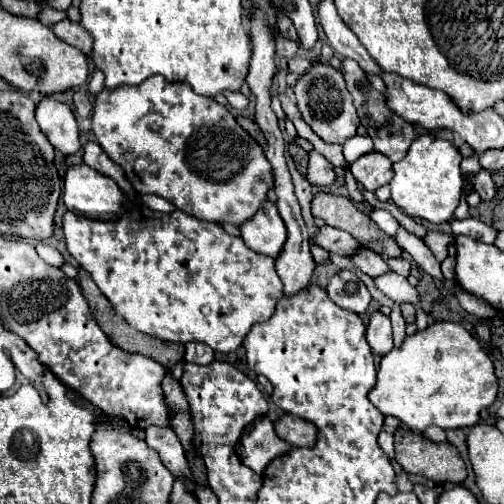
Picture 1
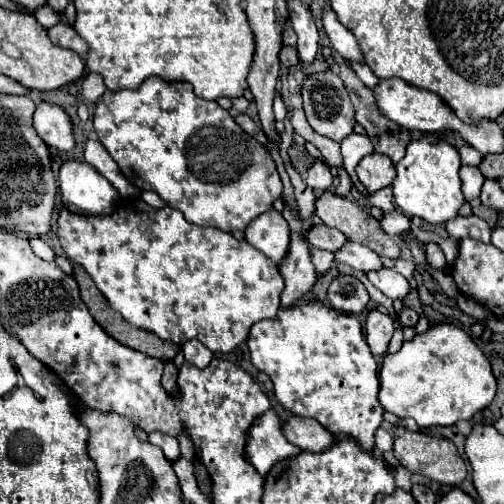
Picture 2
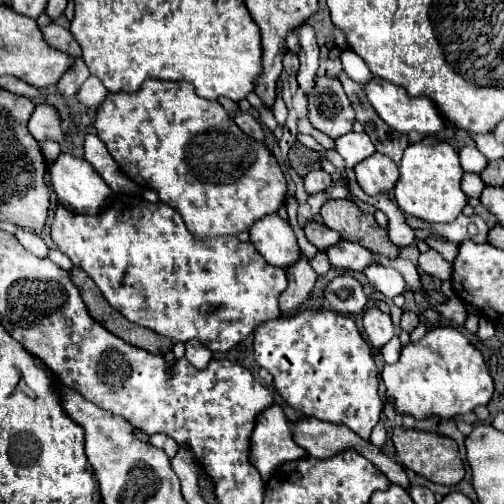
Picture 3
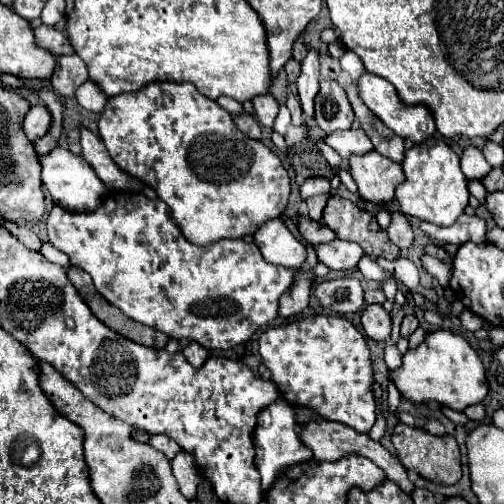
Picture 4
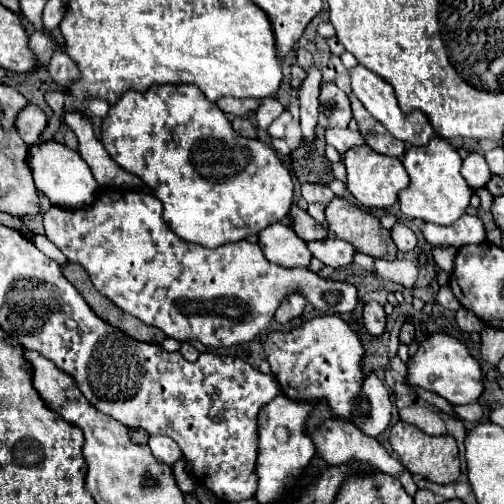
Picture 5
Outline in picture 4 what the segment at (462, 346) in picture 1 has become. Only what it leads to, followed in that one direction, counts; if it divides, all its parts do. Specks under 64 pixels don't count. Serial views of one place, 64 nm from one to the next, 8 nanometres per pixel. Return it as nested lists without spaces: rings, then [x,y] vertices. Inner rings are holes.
[[[448,330],[430,332],[416,350],[406,352],[402,362],[402,368],[390,372],[390,378],[400,394],[414,402],[434,400],[452,410],[464,410],[470,404],[482,402],[488,394],[488,380],[478,354],[462,336]]]

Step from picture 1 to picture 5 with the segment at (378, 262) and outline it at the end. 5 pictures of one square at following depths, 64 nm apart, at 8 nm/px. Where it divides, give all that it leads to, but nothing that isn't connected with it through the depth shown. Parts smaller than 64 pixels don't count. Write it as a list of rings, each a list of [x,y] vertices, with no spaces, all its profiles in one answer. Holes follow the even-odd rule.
[[[326,238],[326,240],[312,240],[308,242],[308,250],[312,252],[314,258],[324,262],[326,266],[342,268],[352,264],[352,256],[356,248],[340,238]]]

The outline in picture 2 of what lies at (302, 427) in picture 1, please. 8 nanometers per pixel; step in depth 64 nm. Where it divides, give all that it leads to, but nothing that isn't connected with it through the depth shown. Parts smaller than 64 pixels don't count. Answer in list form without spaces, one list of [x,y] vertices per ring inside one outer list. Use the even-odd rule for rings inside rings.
[[[292,416],[284,424],[284,434],[294,446],[314,454],[332,448],[336,442],[336,436],[328,428],[324,428],[314,418],[302,418],[302,416]]]

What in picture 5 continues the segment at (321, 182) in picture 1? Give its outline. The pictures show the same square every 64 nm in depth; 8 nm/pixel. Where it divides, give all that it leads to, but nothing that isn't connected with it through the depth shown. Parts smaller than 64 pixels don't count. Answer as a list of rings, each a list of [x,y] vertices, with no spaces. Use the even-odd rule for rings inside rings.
[[[304,184],[302,186],[302,198],[308,204],[320,204],[320,206],[328,206],[334,200],[334,194],[328,186],[318,186],[318,184]]]

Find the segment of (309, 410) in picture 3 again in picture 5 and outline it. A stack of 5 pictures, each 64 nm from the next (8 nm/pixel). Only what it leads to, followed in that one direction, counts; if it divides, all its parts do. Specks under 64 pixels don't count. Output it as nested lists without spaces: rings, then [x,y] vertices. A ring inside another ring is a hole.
[[[316,316],[290,332],[272,332],[266,338],[266,358],[282,392],[298,400],[328,400],[330,408],[352,418],[352,410],[360,400],[362,388],[362,356],[364,348],[358,334],[338,316]]]

